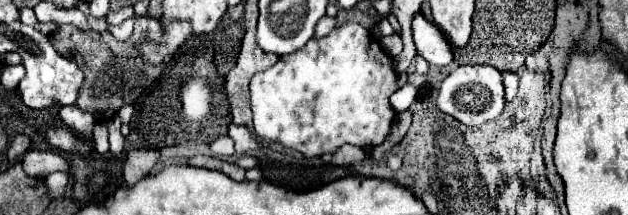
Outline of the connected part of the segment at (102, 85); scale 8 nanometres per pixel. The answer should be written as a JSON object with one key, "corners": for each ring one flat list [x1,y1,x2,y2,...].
{"corners":[[66,25,48,39,58,53,76,61,82,67,86,81,84,81,84,87,78,91,76,105,82,111,92,113,98,121,102,121,102,119,110,121,122,105,134,101,148,85,152,85,156,81,156,77,164,69,162,65,158,65,158,67,146,65,142,59,120,59,120,57,112,55,108,45,102,41,100,33,92,31,92,29,82,31,72,25]]}

